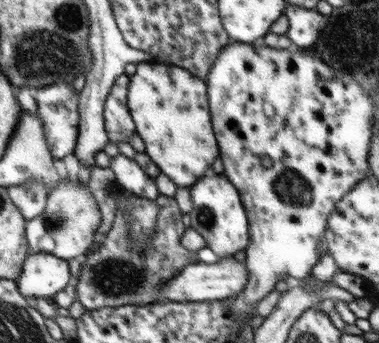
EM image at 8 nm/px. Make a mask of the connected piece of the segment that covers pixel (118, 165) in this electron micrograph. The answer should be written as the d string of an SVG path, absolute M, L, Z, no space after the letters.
M119 154L112 157L110 169L116 174L116 184L124 191L151 200L160 195L155 179L145 172L140 160Z

